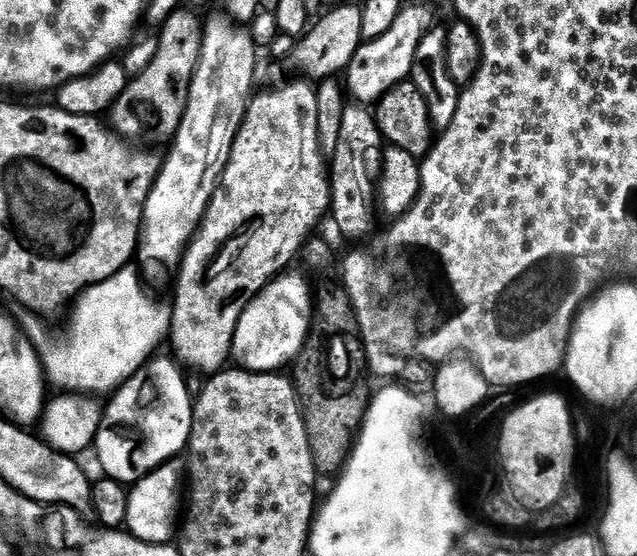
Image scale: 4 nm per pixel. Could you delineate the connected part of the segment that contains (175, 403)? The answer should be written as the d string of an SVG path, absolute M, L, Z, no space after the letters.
M152 359L130 380L120 384L111 405L107 404L93 452L99 455L102 475L134 486L188 447L193 426L193 396L187 393L184 373L174 359Z

